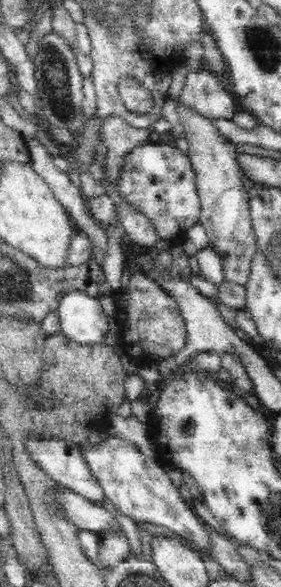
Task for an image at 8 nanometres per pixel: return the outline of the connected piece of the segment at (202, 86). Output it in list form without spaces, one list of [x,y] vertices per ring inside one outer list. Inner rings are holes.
[[[207,70],[189,71],[176,100],[184,109],[210,119],[235,112],[234,96]]]

